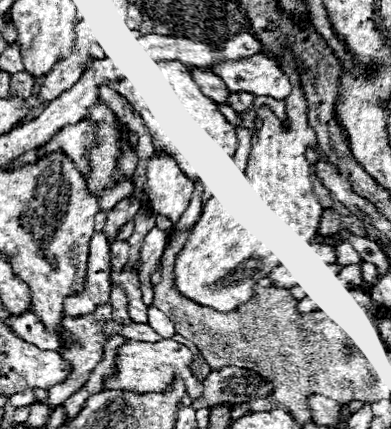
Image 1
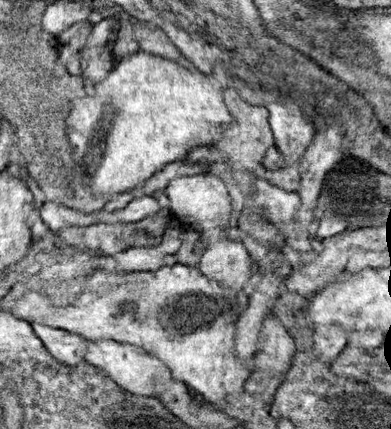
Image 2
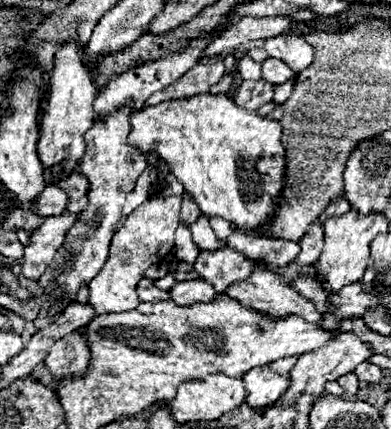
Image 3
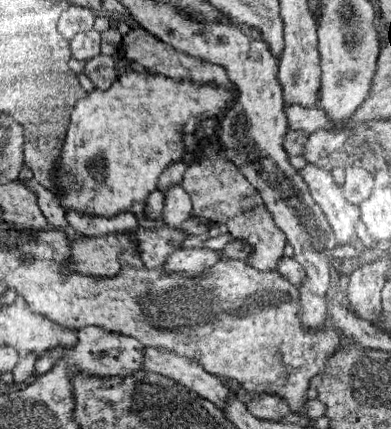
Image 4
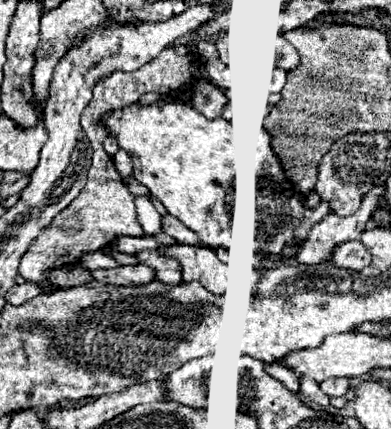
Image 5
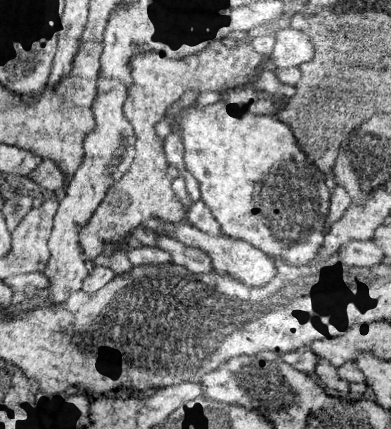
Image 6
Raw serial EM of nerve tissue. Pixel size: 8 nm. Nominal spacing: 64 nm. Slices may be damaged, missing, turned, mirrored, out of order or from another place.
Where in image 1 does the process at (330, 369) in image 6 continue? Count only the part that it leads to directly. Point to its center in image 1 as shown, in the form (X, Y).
(25, 398)

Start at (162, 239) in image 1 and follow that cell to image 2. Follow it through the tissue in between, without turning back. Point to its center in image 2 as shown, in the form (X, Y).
(141, 208)

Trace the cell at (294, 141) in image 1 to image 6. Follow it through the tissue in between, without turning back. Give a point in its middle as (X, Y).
(261, 188)

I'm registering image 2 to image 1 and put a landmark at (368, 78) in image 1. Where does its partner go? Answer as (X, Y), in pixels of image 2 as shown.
(273, 18)

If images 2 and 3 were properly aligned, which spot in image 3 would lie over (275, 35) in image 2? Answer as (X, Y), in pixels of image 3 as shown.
(81, 49)

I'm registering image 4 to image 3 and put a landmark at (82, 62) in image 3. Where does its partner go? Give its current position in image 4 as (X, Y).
(286, 27)

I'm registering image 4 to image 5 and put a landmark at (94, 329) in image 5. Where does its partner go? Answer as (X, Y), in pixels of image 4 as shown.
(222, 305)

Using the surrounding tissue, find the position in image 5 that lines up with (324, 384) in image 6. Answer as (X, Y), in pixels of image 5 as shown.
(305, 396)

